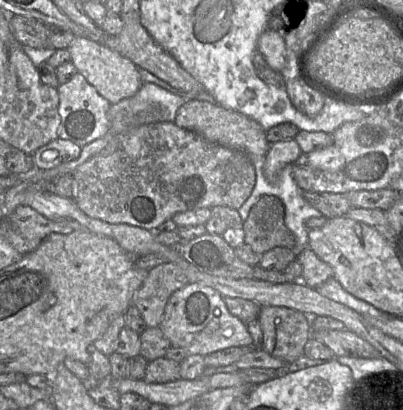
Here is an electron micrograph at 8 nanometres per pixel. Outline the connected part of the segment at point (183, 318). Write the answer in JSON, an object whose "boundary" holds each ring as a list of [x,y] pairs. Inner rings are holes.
{"boundary":[[[188,283],[173,292],[159,325],[171,346],[183,348],[187,355],[201,356],[230,347],[251,347],[247,325],[229,312],[223,298],[217,290],[199,283]]]}

